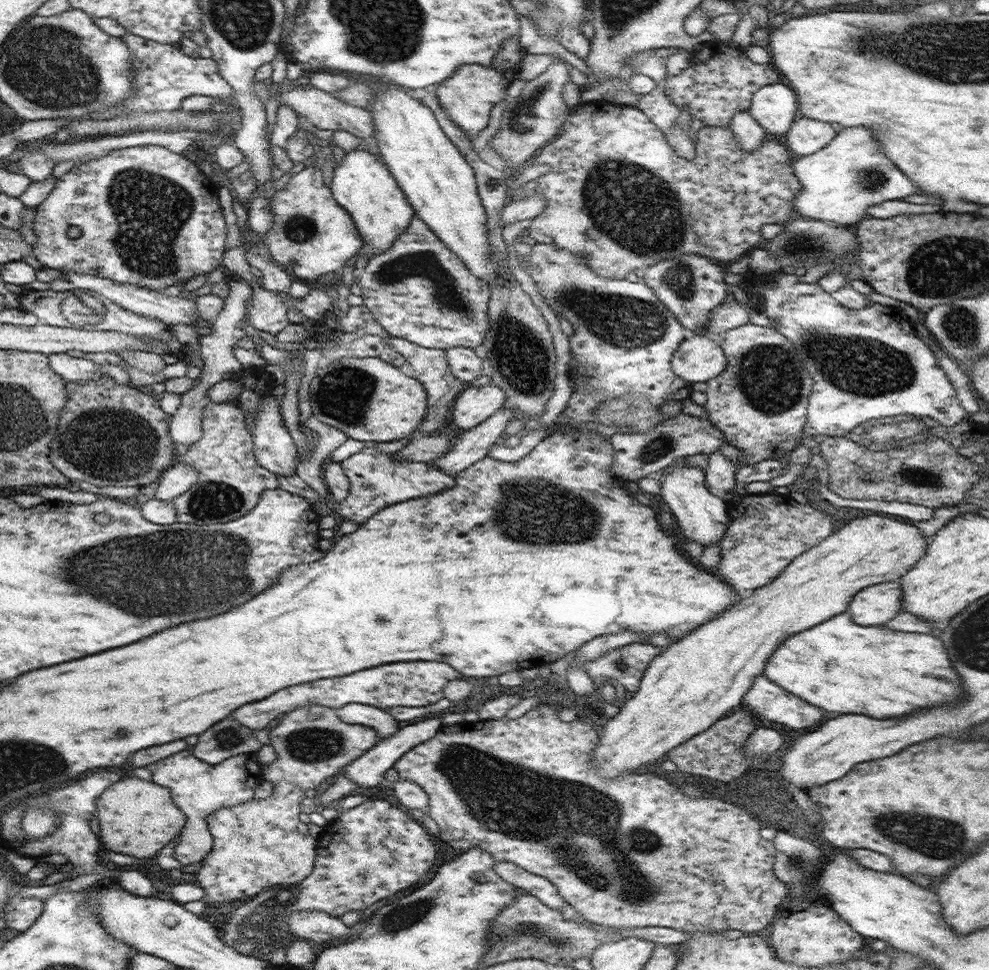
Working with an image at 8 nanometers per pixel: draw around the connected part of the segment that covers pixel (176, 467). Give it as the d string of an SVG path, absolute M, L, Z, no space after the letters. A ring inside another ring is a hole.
M174 461L160 475L155 498L163 501L173 501L184 494L198 480L198 469L184 461Z

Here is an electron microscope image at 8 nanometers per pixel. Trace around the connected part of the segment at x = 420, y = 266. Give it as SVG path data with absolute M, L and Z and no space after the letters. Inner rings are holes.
M416 215L390 250L367 262L357 280L363 290L364 305L391 336L406 338L428 348L474 349L484 342L490 331L488 282L474 276Z

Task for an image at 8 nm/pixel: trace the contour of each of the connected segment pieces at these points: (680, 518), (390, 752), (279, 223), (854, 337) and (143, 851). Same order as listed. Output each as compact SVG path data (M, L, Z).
M680 456L670 464L670 472L659 477L661 479L661 496L668 504L672 515L682 530L682 534L690 543L700 546L716 546L722 541L729 524L729 514L726 502L715 494L705 482L704 469L685 464L685 457Z
M442 713L435 714L434 716L428 716L424 720L406 725L396 734L390 734L388 738L379 739L372 748L368 749L362 756L359 756L355 761L350 762L340 772L344 774L346 778L350 778L354 784L358 784L358 787L376 787L382 780L384 780L384 774L387 770L394 767L397 760L400 760L406 752L426 740L430 740L438 730L442 728Z
M306 166L294 173L286 188L272 198L274 220L266 234L266 245L276 264L283 264L306 283L319 280L322 274L329 272L338 275L346 261L364 246L352 216L336 202L331 188L324 184L325 170Z
M785 271L780 276L767 274L762 277L749 272L748 276L746 286L757 286L758 297L762 295L765 300L764 314L778 323L776 330L782 332L792 342L792 346L796 347L800 359L814 379L803 430L805 436L847 436L853 428L871 418L898 414L913 414L920 419L929 416L944 426L962 423L969 417L970 414L956 397L952 382L938 365L934 352L918 337L914 324L899 307L870 302L862 310L850 310L824 291L818 283L805 282L800 273L793 271Z
M126 778L104 790L104 794L98 798L98 818L102 828L102 844L108 850L134 858L150 858L180 834L185 816L172 802L170 792L162 786L140 778Z

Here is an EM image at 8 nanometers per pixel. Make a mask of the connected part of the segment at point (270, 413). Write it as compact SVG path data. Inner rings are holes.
M271 395L262 400L260 412L254 418L254 456L260 466L272 474L292 476L296 472L298 451L282 419L281 399Z

